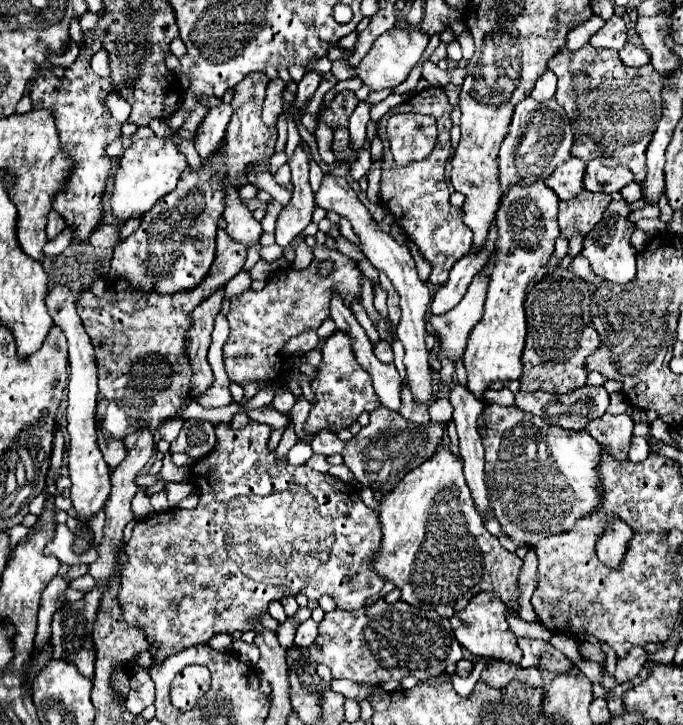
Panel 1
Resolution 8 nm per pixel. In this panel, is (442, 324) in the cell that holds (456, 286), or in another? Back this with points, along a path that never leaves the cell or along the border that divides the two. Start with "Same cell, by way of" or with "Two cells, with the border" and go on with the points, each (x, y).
Two cells, with the border (432, 314), (443, 315), (449, 312), (449, 310), (456, 308), (457, 304), (461, 302), (462, 297), (465, 297), (465, 294), (468, 292), (474, 277)

